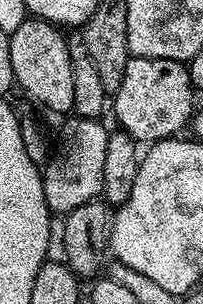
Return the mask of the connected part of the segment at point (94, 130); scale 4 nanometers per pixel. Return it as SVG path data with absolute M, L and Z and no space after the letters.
M70 117L66 121L62 127L62 140L58 143L58 152L55 150L49 156L42 171L44 197L54 213L80 209L80 205L102 195L104 153L108 153L108 137L111 134L105 127L105 122L97 119Z

